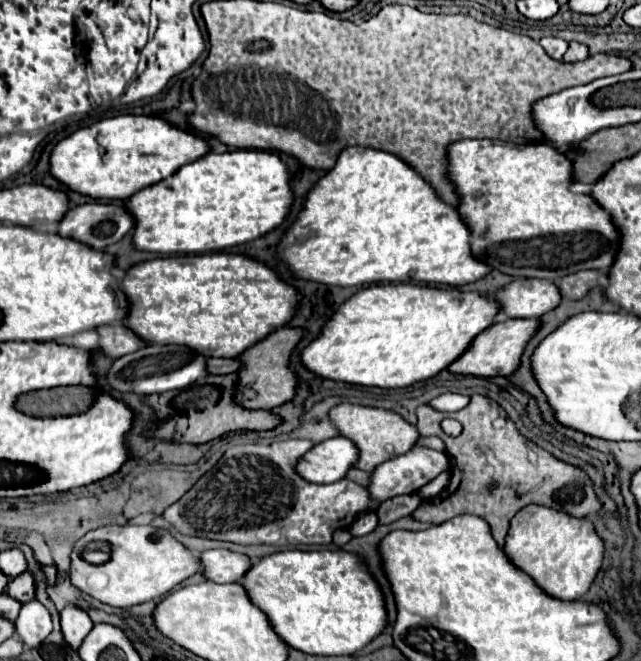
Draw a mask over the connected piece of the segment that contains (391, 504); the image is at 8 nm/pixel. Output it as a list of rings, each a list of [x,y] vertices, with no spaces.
[[[408,494],[408,496],[396,496],[394,500],[386,500],[378,506],[378,522],[380,524],[390,524],[398,518],[410,516],[420,504],[418,494]]]

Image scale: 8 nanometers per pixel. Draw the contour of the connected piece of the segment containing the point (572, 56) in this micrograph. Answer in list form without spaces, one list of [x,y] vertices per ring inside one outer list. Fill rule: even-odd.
[[[570,42],[566,54],[564,54],[564,62],[580,62],[580,60],[586,60],[588,58],[588,52],[586,52],[586,46],[580,44],[580,42]]]

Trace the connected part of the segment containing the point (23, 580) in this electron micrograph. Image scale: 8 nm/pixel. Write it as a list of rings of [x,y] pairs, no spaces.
[[[22,572],[20,576],[8,582],[4,592],[22,604],[34,600],[34,576],[30,572]]]

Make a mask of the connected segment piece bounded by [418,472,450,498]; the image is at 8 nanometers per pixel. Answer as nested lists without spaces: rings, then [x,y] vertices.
[[[442,472],[434,480],[430,480],[426,486],[422,486],[422,490],[419,490],[418,493],[422,498],[436,496],[436,494],[440,494],[448,486],[448,480],[450,480],[450,472]]]

